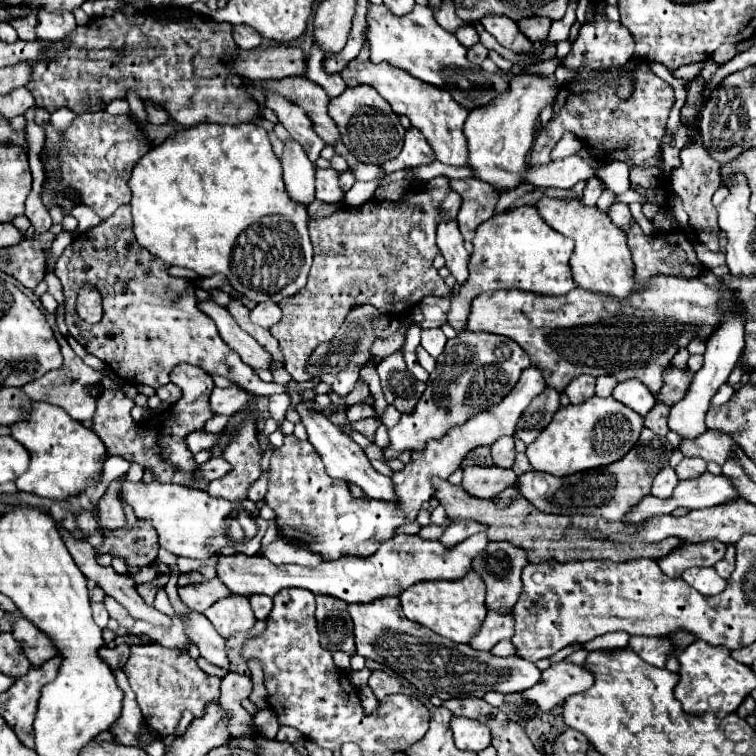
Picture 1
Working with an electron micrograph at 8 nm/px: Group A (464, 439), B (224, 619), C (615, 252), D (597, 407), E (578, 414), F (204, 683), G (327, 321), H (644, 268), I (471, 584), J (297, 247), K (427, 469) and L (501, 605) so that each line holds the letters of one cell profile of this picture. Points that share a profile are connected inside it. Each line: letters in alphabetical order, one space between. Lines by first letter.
A K
B
C
D E
F
G
H
I
J
L

